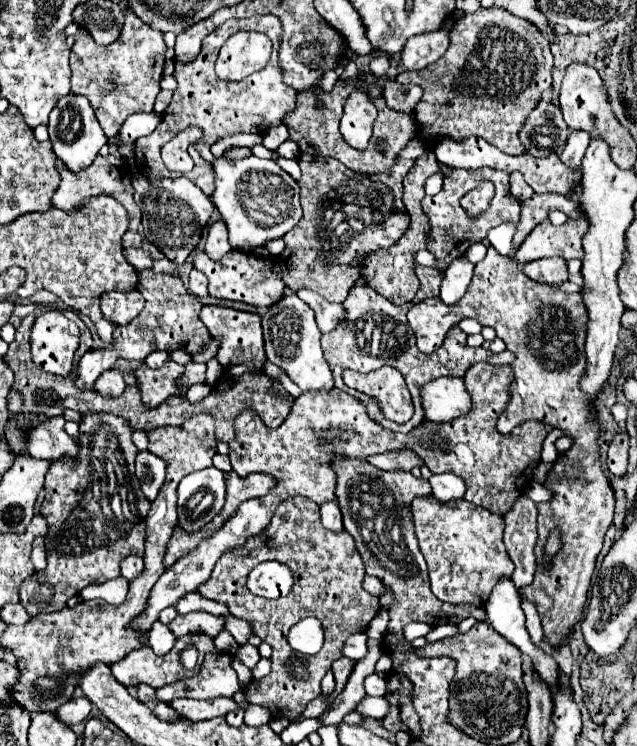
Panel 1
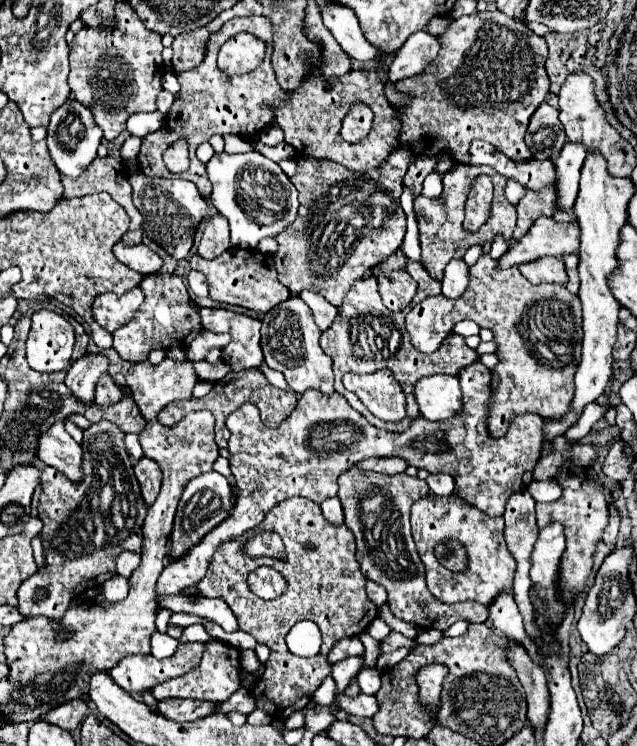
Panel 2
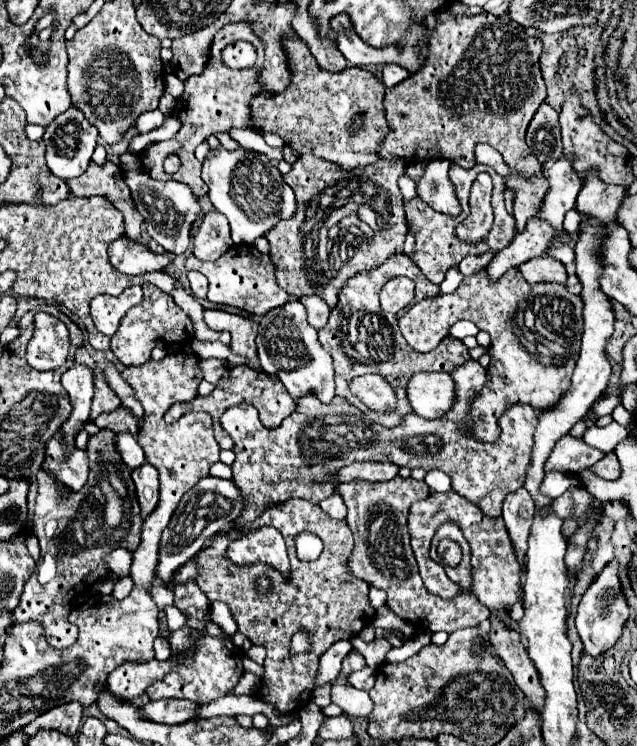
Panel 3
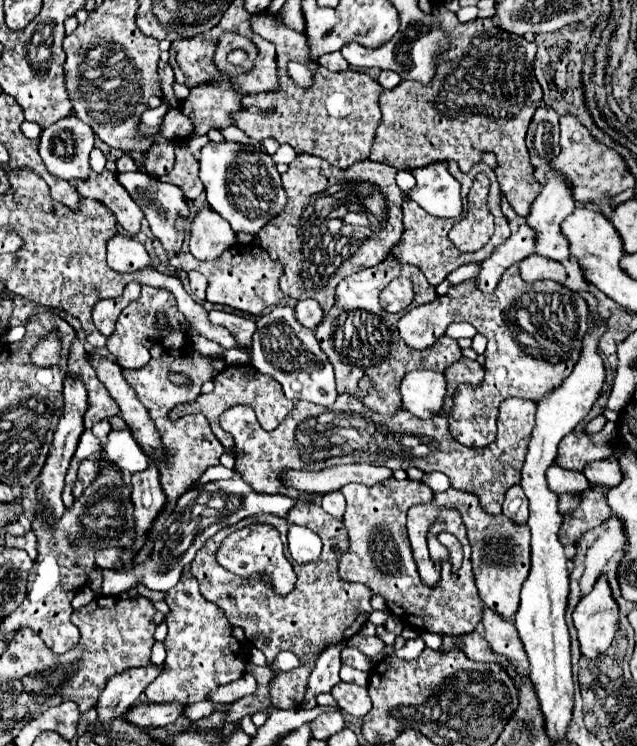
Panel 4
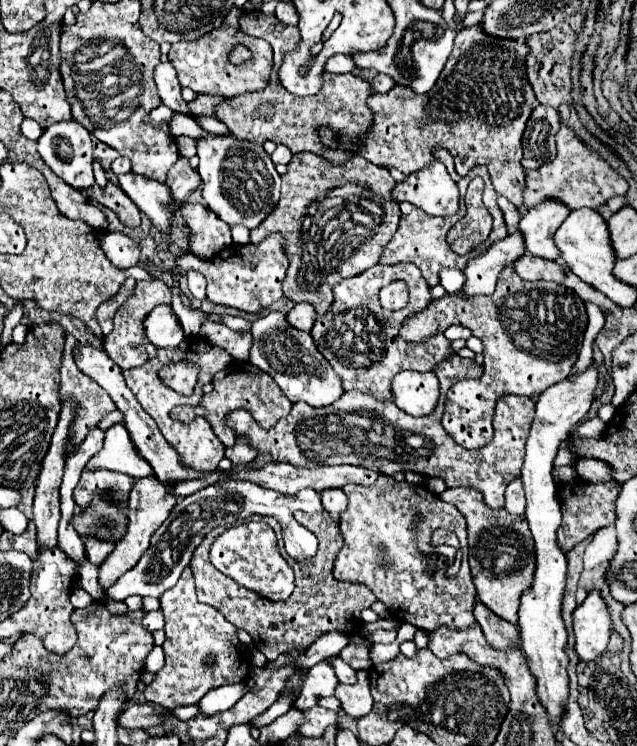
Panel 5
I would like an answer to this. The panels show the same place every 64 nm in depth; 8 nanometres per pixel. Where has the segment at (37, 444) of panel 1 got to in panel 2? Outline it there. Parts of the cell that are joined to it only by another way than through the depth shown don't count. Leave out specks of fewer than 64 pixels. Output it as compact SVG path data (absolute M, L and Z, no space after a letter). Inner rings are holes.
M56 422L38 440L38 458L46 466L62 472L68 480L80 482L84 478L82 454L82 446L72 440L72 436L64 428L64 422Z

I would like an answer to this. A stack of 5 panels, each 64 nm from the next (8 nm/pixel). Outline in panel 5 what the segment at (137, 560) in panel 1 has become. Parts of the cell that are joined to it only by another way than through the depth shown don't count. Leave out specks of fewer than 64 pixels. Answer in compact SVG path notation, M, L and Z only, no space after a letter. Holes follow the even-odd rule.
M88 538L84 540L84 554L86 554L86 560L94 566L102 564L104 558L112 552L114 544L108 544L108 542L102 542L102 540L96 540L96 538Z

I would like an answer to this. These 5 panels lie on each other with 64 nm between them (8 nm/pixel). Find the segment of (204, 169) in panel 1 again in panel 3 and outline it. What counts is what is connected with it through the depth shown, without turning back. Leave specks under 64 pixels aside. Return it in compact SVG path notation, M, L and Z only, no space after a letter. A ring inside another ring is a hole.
M238 22L238 24L228 24L224 26L212 42L212 52L210 52L210 60L206 64L204 74L200 76L190 76L184 86L184 96L178 100L174 116L182 120L182 128L176 134L176 138L168 140L168 142L156 142L156 144L148 144L144 156L142 156L142 166L144 170L154 178L154 180L170 180L174 178L176 182L184 182L192 188L194 196L204 196L208 192L208 186L202 182L200 178L200 170L202 164L196 160L195 149L202 140L206 140L210 134L214 132L228 132L230 128L248 128L250 124L250 106L248 100L254 98L256 94L264 92L262 86L258 84L258 72L260 72L260 62L256 62L254 68L244 68L244 70L232 70L228 66L224 66L222 62L222 50L236 42L236 40L248 40L250 44L254 44L256 54L264 53L264 43L260 42L260 38L252 32L252 26L248 22ZM168 154L178 154L178 158L182 160L182 166L176 174L166 174L162 170L162 162Z

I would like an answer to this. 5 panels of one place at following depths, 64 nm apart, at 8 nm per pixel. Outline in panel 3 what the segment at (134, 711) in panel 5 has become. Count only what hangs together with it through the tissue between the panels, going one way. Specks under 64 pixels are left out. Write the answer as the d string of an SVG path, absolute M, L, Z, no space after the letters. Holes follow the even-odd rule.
M156 700L140 706L144 720L156 720L160 724L180 724L196 718L198 704L190 700Z

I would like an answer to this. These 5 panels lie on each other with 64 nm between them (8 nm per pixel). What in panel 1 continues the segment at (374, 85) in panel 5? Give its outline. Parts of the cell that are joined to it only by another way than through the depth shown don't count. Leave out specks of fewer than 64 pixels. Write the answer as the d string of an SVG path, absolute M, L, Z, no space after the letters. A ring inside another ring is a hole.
M436 30L426 34L416 34L408 40L408 44L400 52L398 72L422 70L428 64L436 62L450 44L450 30Z

